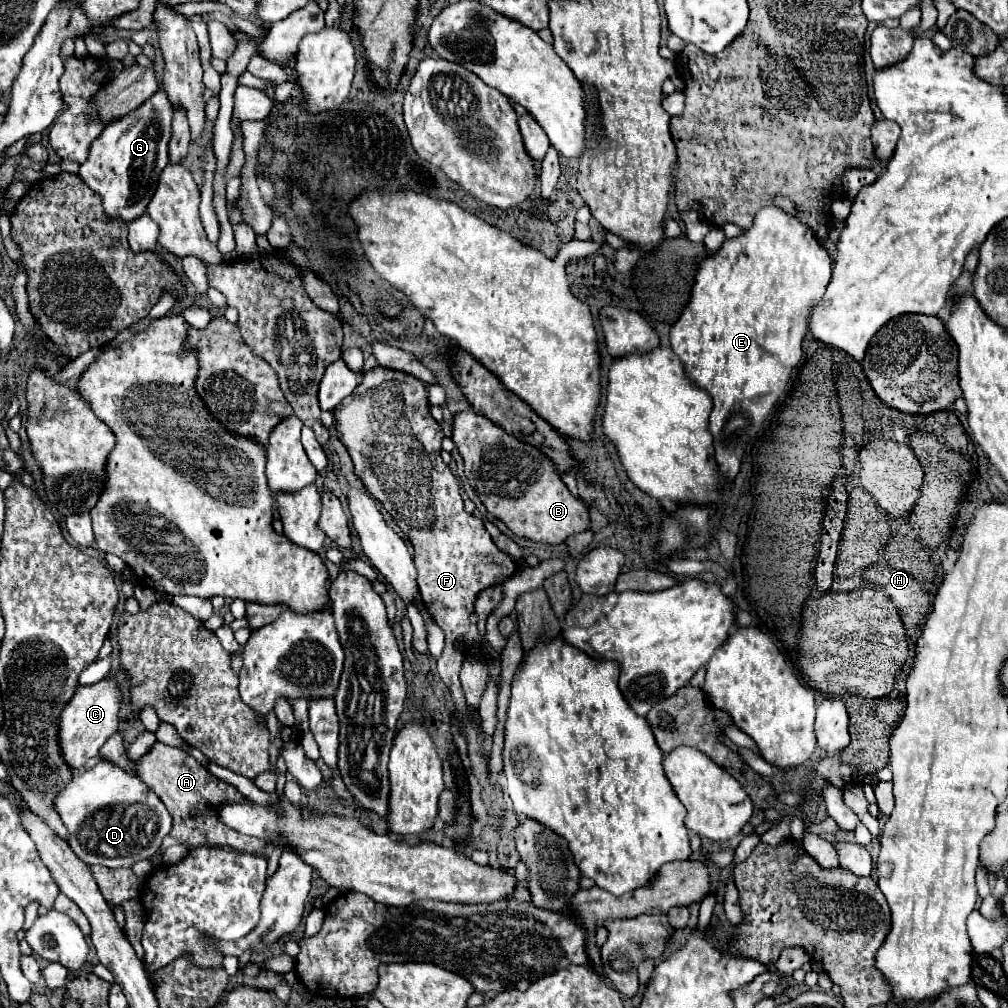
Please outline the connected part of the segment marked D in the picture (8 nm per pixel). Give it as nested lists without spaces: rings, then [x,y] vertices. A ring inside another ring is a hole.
[[[100,759],[90,771],[74,775],[70,785],[56,799],[56,809],[62,815],[64,825],[70,831],[70,847],[74,853],[88,865],[106,865],[106,867],[132,867],[142,859],[150,859],[162,845],[162,839],[172,829],[172,817],[160,797],[138,777],[138,773],[128,773],[120,765]]]

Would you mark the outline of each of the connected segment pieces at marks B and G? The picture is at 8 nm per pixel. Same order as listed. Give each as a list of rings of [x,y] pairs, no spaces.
[[[462,411],[454,417],[454,431],[452,431],[452,439],[464,459],[464,473],[468,483],[472,485],[472,489],[476,491],[478,499],[484,503],[484,507],[488,509],[490,515],[498,517],[500,521],[506,523],[506,527],[518,535],[518,537],[526,537],[538,543],[546,543],[546,545],[560,545],[564,543],[570,535],[582,533],[590,529],[590,513],[588,513],[588,503],[580,497],[574,497],[568,487],[562,483],[558,471],[556,471],[556,463],[542,453],[540,449],[536,449],[530,443],[518,441],[516,437],[504,433],[504,429],[500,429],[498,425],[494,425],[490,419],[486,419],[484,415],[470,411]]]
[[[156,91],[148,101],[144,101],[130,115],[110,123],[100,137],[90,145],[88,159],[80,165],[80,179],[102,197],[102,209],[108,217],[118,217],[126,223],[146,213],[146,207],[156,191],[158,175],[168,165],[168,141],[170,141],[170,123],[172,123],[172,103],[168,101],[164,91]]]

